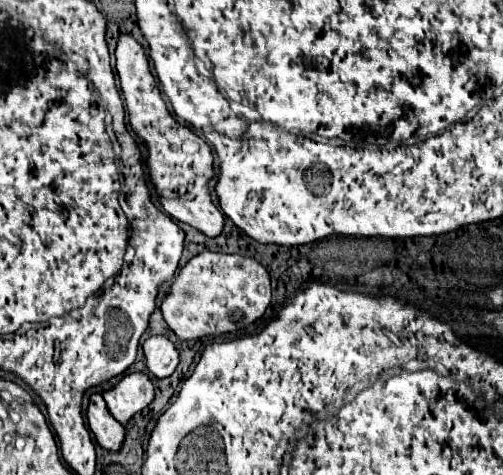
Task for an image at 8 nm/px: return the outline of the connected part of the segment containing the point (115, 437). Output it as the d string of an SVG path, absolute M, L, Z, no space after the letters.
M100 393L90 395L86 417L88 417L90 431L94 433L98 445L102 445L108 451L118 451L124 441L124 425L112 417Z

